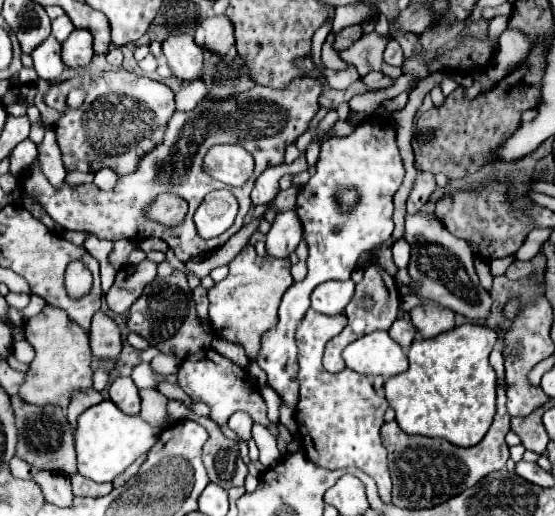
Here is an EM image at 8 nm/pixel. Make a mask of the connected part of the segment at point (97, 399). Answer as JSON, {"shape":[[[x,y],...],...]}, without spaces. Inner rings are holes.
{"shape":[[[93,387],[87,389],[87,393],[73,393],[71,405],[67,407],[67,419],[69,419],[69,423],[75,427],[75,425],[77,425],[77,417],[79,417],[85,409],[89,409],[91,405],[101,403],[101,401],[103,401],[103,395],[101,395],[99,391],[95,391]]]}

